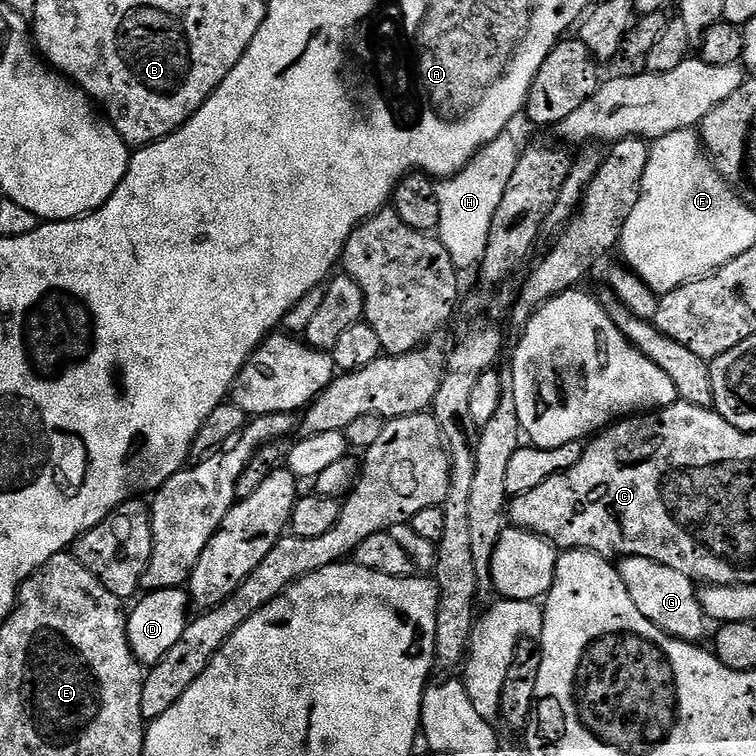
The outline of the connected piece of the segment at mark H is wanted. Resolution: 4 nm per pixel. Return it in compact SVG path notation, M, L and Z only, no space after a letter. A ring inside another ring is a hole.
M511 131L503 132L494 142L480 148L461 171L450 177L443 177L435 183L434 190L440 209L436 237L450 254L457 271L475 269L485 254L490 222L493 221L494 213L502 202L510 177L517 169L517 158L521 154L520 145L518 146L512 135Z

